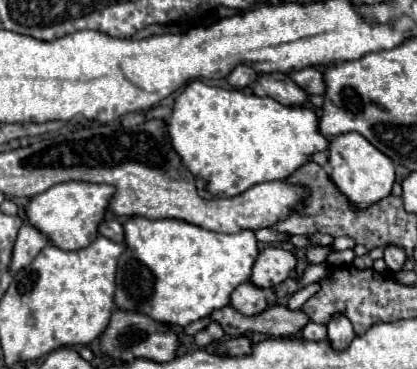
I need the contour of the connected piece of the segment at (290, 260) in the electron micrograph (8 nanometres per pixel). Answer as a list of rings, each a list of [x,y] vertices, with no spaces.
[[[267,246],[253,264],[251,282],[259,288],[277,286],[289,278],[289,272],[297,266],[297,258],[293,252]]]

